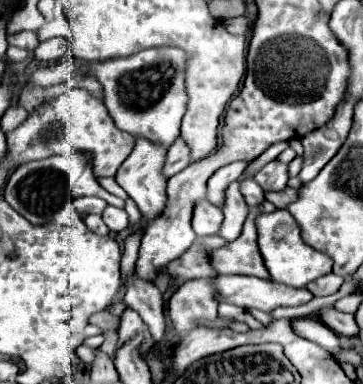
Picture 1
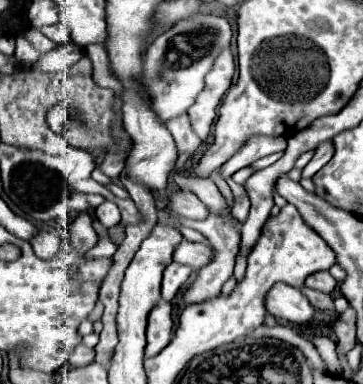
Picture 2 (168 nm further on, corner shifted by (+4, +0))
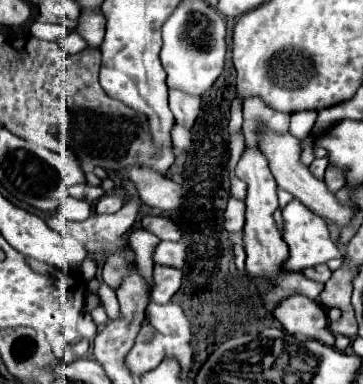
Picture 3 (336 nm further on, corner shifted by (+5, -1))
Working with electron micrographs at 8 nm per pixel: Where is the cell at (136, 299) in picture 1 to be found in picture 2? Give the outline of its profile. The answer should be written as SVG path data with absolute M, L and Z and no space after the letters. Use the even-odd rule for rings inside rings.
M160 301L156 309L150 311L148 331L146 331L146 353L144 357L158 355L172 339L172 307L166 301Z

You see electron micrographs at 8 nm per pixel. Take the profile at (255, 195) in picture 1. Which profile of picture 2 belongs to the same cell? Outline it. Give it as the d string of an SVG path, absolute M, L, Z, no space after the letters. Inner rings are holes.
M228 179L226 183L230 185L232 195L234 195L232 215L234 215L234 219L238 219L240 223L244 223L246 217L248 217L248 209L250 209L250 199L248 199L248 195L246 195L246 189L244 189L242 185L238 185L238 183L234 183L232 179Z

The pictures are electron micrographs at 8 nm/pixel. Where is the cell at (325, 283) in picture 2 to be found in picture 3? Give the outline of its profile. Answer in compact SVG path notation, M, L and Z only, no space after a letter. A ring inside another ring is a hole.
M327 264L313 266L313 268L305 268L305 270L303 270L303 274L305 274L309 280L321 282L321 284L325 284L325 282L331 278L331 270L327 268Z

